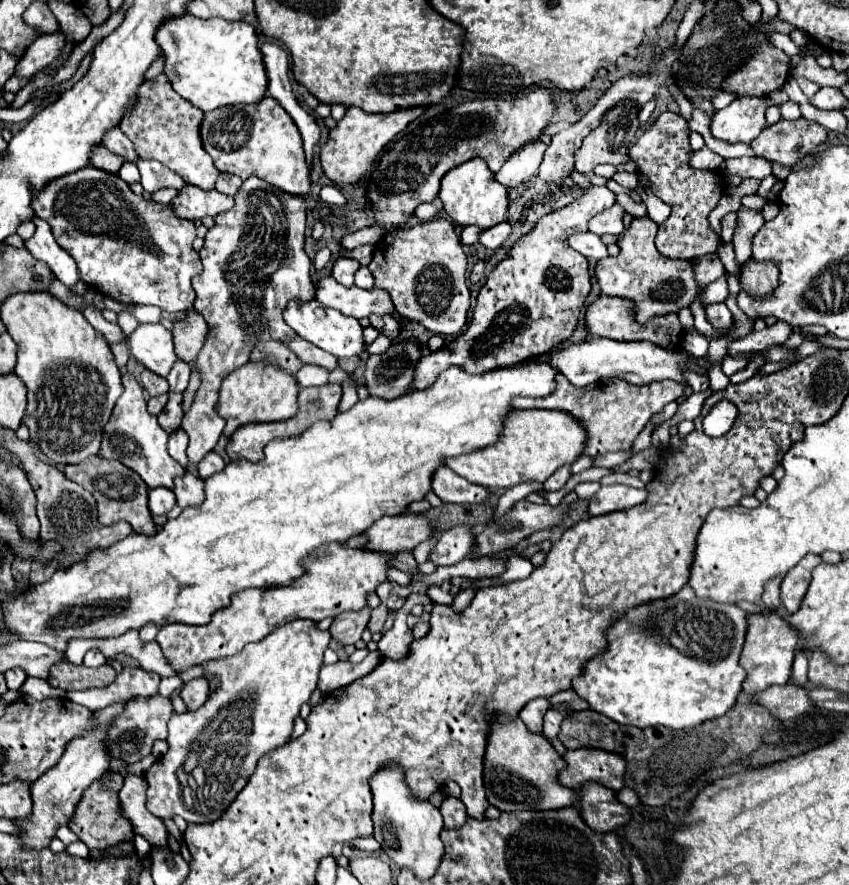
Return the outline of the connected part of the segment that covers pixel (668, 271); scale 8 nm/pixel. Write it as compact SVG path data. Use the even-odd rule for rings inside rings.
M635 218L629 232L619 242L619 256L599 260L595 268L595 276L603 294L635 300L639 322L647 322L657 314L679 312L679 308L689 306L693 302L693 294L697 294L697 286L693 286L693 272L689 270L689 260L673 260L659 254L653 244L657 231L658 224L651 218Z

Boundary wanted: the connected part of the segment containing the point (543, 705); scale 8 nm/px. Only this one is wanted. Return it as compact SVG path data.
M535 698L519 712L519 718L525 722L525 726L533 734L541 734L543 732L543 716L549 710L549 706L551 704L549 704L547 698Z

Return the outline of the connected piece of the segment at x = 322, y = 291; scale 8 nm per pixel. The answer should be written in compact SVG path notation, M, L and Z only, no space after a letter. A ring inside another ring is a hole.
M319 276L315 298L323 306L335 308L341 314L353 316L357 320L367 318L369 314L393 314L395 318L401 318L395 312L395 306L389 294L385 294L385 290L379 288L363 290L357 286L347 288L341 286L337 280L333 280L333 276Z

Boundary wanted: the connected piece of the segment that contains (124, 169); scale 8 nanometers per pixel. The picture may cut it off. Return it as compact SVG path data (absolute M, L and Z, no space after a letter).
M127 162L127 164L121 166L121 170L119 170L119 178L123 178L127 184L135 184L135 182L141 180L139 170L137 170L137 166L135 166L133 162Z

